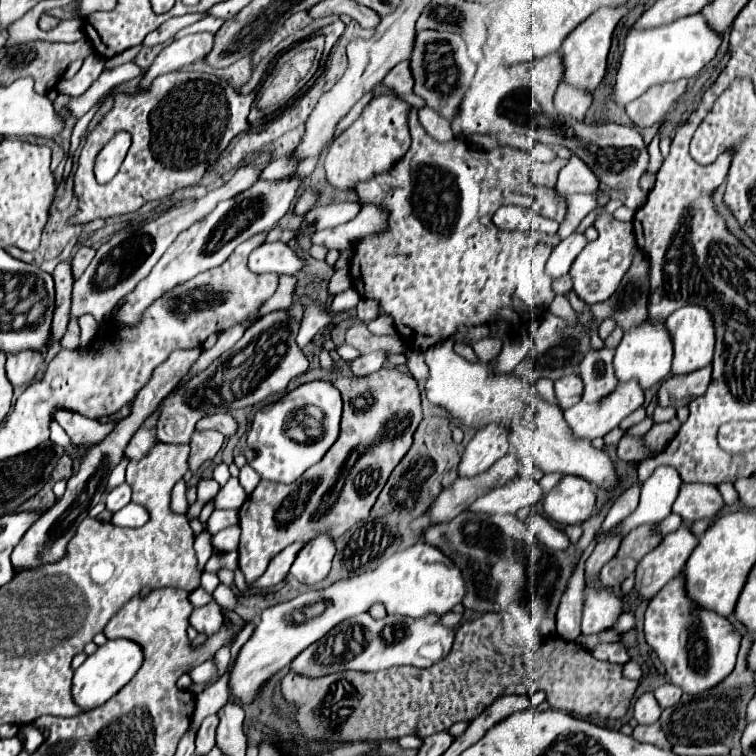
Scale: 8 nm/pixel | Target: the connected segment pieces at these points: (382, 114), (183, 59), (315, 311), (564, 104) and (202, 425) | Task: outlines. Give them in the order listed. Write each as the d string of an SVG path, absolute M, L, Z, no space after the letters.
M382 94L372 98L362 110L360 118L330 144L324 160L328 182L336 190L354 190L358 182L366 182L376 174L388 172L410 148L410 110L412 106L398 96Z
M204 32L204 34L192 34L182 40L174 40L170 46L166 46L154 60L154 64L146 70L142 78L142 90L150 88L150 82L168 72L176 72L188 64L194 64L198 60L204 60L214 46L214 34Z
M306 306L302 316L302 328L300 328L298 338L296 338L298 346L304 348L304 346L314 338L314 334L316 334L318 330L322 330L328 322L330 322L330 316L328 316L328 314L324 314L324 312L316 306Z
M560 84L556 98L554 98L554 104L556 104L556 110L560 114L572 116L576 120L584 120L584 114L588 112L592 100L594 100L592 92L580 90L580 88L570 86L570 84Z
M222 412L222 414L214 414L210 418L202 418L196 428L198 430L218 430L224 436L232 436L238 430L238 422L236 422L236 418L232 414Z

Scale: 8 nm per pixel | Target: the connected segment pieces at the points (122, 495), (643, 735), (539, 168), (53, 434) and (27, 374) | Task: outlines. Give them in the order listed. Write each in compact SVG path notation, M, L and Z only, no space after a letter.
M120 484L120 486L116 486L116 488L106 496L106 510L118 512L118 510L122 510L128 502L130 502L130 486L128 486L128 484Z
M660 722L648 724L648 726L636 726L632 738L638 740L638 742L654 744L654 746L658 746L658 748L672 748L672 744L668 742L666 734L664 734L662 728L660 728Z
M556 158L556 160L550 162L550 164L534 162L534 164L530 166L530 182L536 184L536 186L554 188L554 186L556 186L558 172L560 172L564 166L566 166L566 160L562 160L562 158Z
M52 422L52 424L50 424L50 440L52 440L54 444L66 446L66 448L70 448L70 446L72 446L70 438L66 438L66 432L64 432L56 422Z
M20 350L16 354L8 354L6 374L12 386L30 384L38 374L40 364L44 362L44 354L38 350Z

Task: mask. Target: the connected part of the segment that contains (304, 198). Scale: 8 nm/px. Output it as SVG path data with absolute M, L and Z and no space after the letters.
M304 192L304 194L298 198L298 202L296 202L296 206L294 206L294 212L298 212L298 214L306 212L316 200L318 200L318 196L314 196L312 192Z

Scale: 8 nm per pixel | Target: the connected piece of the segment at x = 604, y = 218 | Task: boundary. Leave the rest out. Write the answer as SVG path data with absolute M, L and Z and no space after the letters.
M600 212L600 216L596 216L594 228L600 234L598 240L588 242L588 246L582 250L582 254L578 256L578 260L572 264L569 271L572 276L573 291L586 304L608 300L614 294L614 290L618 288L618 282L622 280L626 270L630 268L630 262L634 258L634 250L638 250L630 222L616 222L610 214Z

